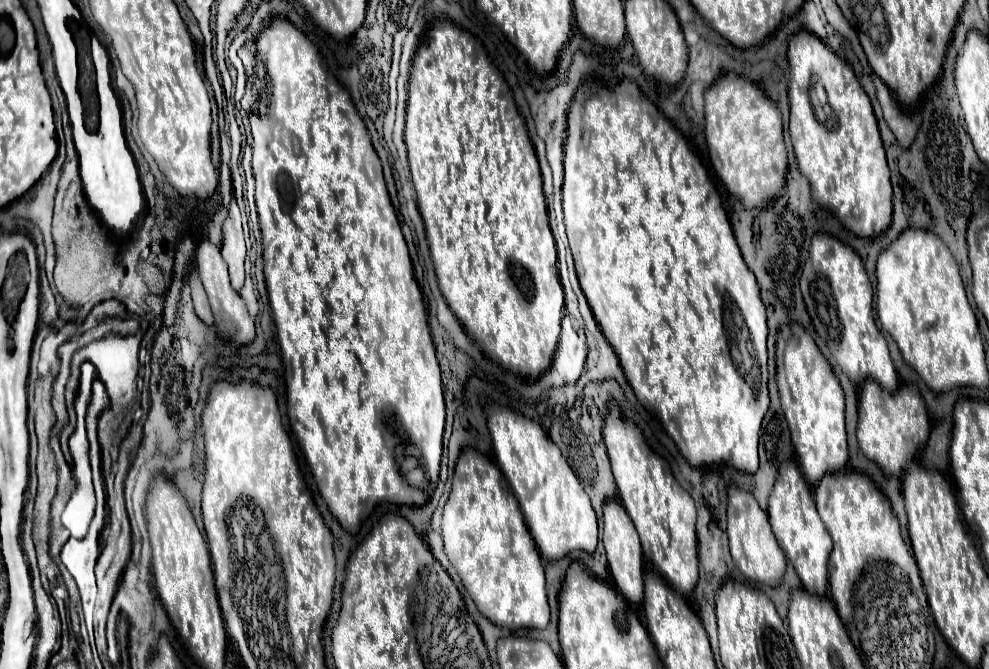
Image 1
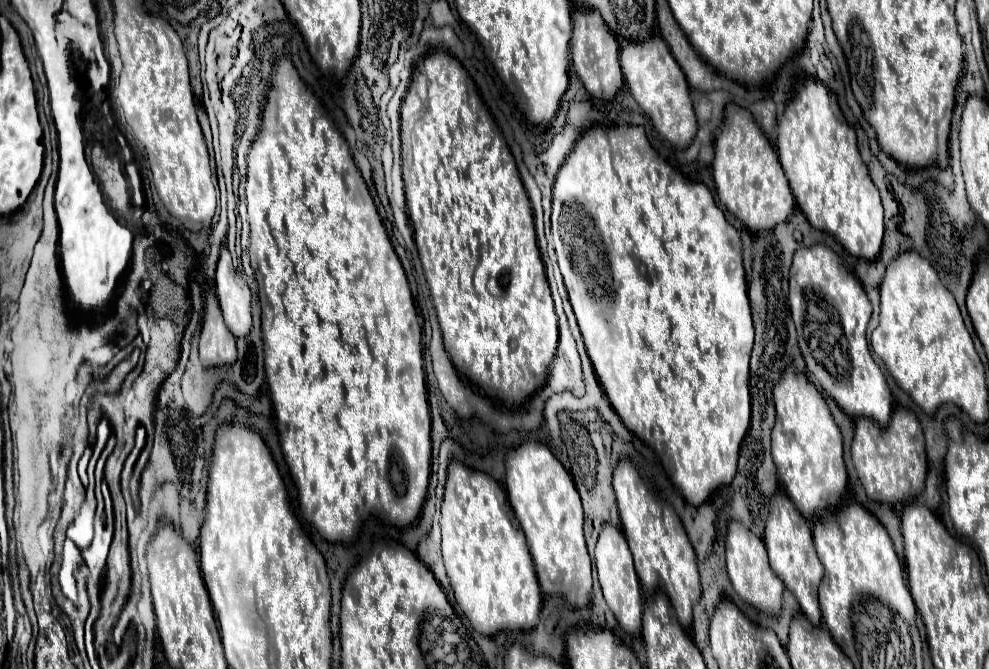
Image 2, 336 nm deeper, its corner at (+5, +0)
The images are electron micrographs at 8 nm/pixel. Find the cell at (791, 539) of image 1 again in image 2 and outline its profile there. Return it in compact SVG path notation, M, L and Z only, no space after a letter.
M782 492L774 494L772 500L770 500L764 544L766 544L770 566L772 566L774 574L796 596L796 600L800 604L800 610L810 620L810 624L820 626L822 616L820 616L820 606L818 606L818 586L822 582L824 568L822 568L822 562L818 560L818 556L814 552L812 530L810 530L808 520L802 518L802 514L794 508L794 504Z

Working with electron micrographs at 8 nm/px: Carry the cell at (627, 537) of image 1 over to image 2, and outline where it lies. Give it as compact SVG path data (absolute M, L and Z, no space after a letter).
M604 526L604 530L598 536L596 542L596 570L598 570L598 580L602 584L602 592L606 598L608 608L614 612L618 624L628 632L628 634L638 634L642 628L642 594L640 594L640 582L632 564L632 554L626 544L624 534L614 528L614 526Z

